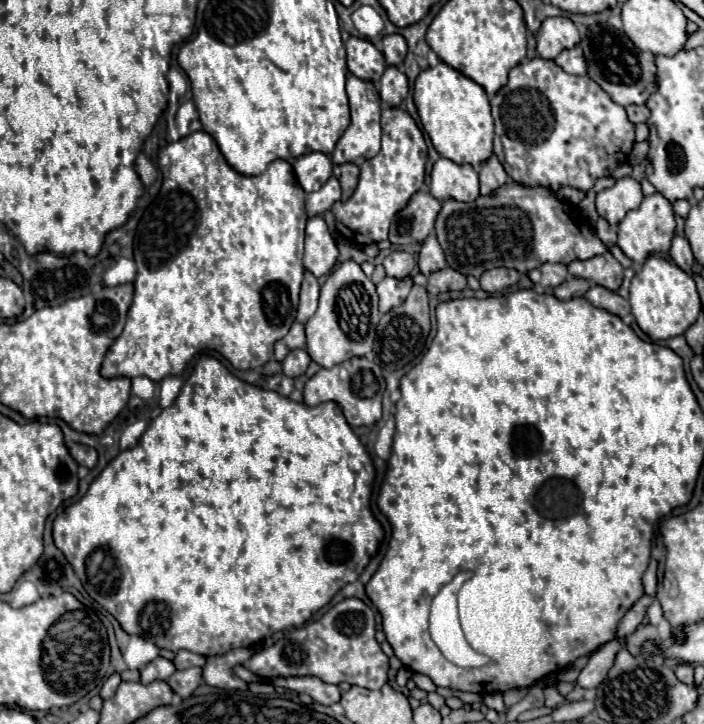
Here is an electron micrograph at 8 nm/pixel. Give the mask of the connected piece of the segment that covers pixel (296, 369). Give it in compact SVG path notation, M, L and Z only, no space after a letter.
M294 349L282 361L282 371L288 377L298 377L298 375L306 373L308 365L310 365L310 355L306 353L306 349Z

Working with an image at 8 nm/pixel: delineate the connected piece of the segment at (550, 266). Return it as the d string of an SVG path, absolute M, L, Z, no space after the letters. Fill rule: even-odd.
M544 263L542 267L530 271L528 276L535 285L546 289L560 285L568 277L568 271L562 263Z

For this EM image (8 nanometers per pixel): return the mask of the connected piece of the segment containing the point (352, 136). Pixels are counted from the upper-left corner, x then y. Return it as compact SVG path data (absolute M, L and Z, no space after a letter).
M348 75L348 79L346 79L346 93L348 93L348 101L350 101L352 121L350 121L348 129L344 131L344 135L340 137L340 141L336 143L336 149L332 151L332 163L336 163L336 165L340 165L340 163L362 165L364 161L372 159L372 155L376 155L380 151L380 111L382 111L382 103L380 103L380 95L378 95L374 83L358 79L354 75Z

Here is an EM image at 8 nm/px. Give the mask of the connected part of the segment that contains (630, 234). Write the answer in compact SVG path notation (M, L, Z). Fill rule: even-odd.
M654 193L650 197L644 197L642 205L634 211L628 211L626 217L618 223L618 241L616 245L624 251L626 257L630 257L636 263L644 263L648 255L662 251L668 253L670 241L674 237L674 211L672 211L672 203L668 199L664 199L664 195Z

